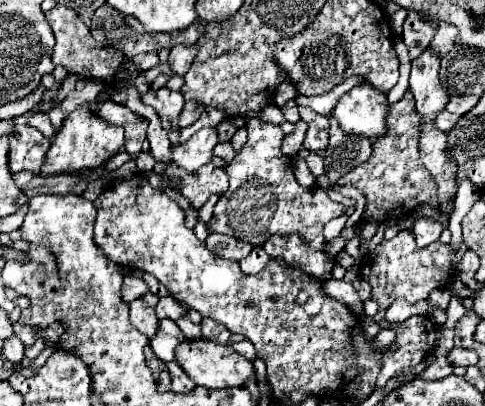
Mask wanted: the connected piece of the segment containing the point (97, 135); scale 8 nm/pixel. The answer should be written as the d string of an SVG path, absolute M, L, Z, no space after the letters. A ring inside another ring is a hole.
M82 104L78 110L74 110L62 124L60 132L54 136L52 146L46 154L44 166L40 170L40 176L56 176L56 174L80 174L90 168L98 168L104 162L108 162L114 154L118 154L124 148L124 130L120 126L106 124L102 118L94 116L88 108L88 104Z

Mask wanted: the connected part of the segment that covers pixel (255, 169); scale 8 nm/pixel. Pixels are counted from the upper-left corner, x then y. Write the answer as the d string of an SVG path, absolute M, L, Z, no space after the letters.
M256 118L248 120L246 124L248 140L226 166L230 188L218 200L214 216L208 222L208 230L234 236L254 246L262 246L272 234L300 234L308 248L322 248L326 242L322 236L324 224L342 216L346 206L330 200L326 190L322 190L318 184L304 188L296 182L292 160L280 150L284 132L278 124L260 122Z

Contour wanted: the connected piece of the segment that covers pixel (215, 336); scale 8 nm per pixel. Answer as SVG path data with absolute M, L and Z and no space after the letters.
M202 318L202 336L206 340L212 340L212 342L228 342L230 340L230 330L210 318Z

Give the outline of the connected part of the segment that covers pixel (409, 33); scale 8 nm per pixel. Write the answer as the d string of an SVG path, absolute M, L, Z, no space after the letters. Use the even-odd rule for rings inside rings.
M408 12L408 18L404 22L402 40L408 46L410 58L418 58L428 48L434 34L436 34L436 26L432 26L432 22L428 22L424 16L416 12Z

